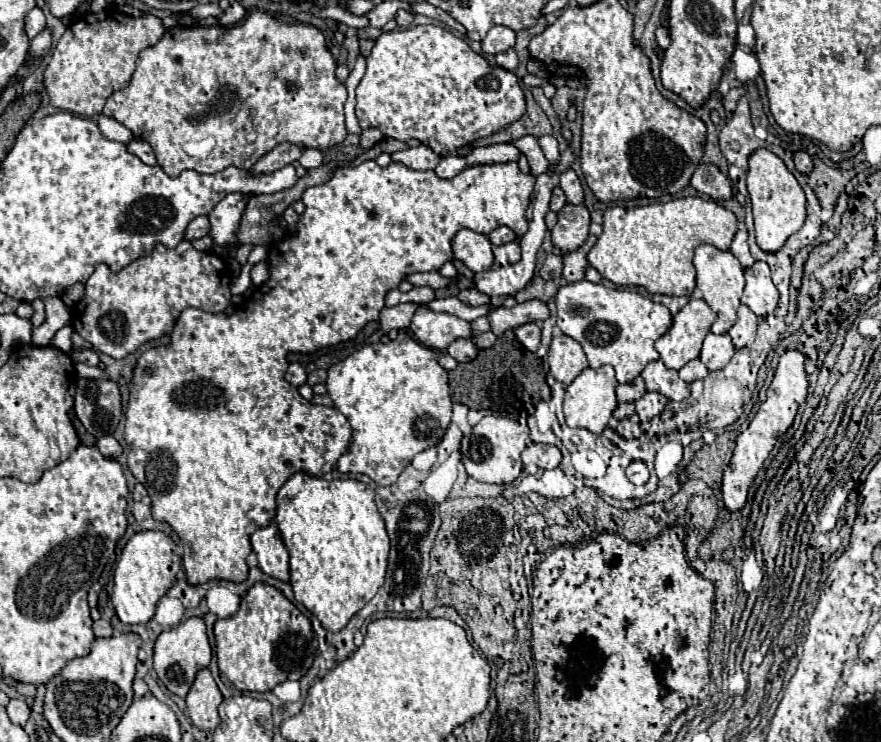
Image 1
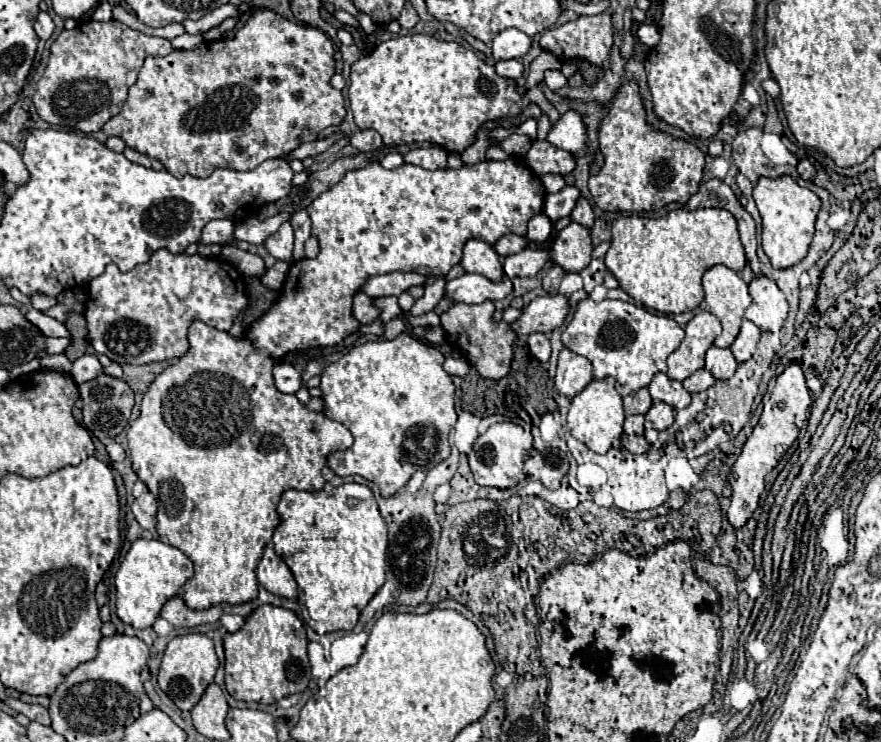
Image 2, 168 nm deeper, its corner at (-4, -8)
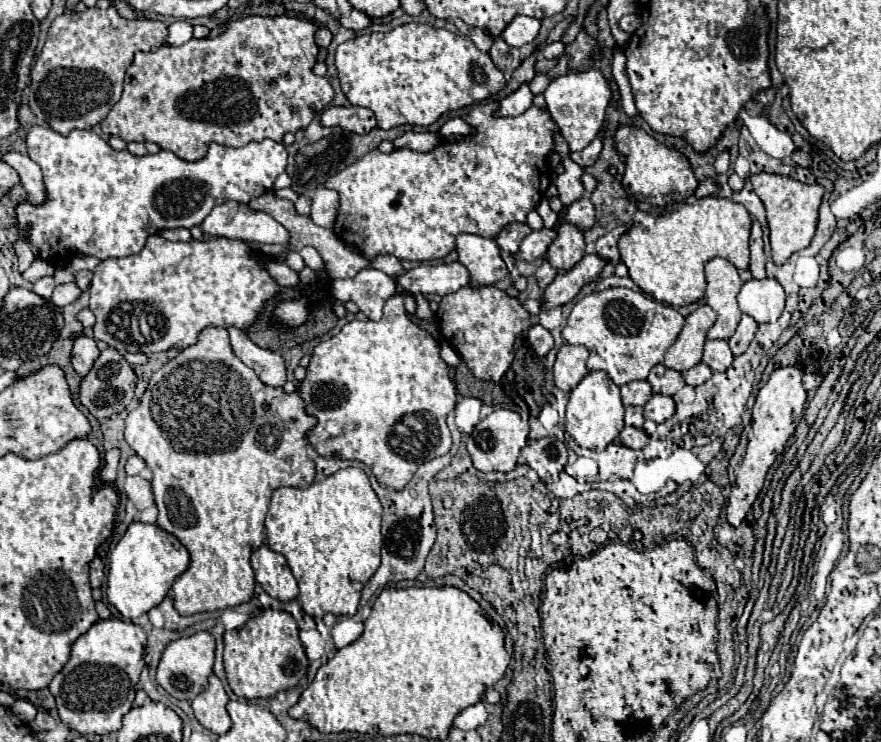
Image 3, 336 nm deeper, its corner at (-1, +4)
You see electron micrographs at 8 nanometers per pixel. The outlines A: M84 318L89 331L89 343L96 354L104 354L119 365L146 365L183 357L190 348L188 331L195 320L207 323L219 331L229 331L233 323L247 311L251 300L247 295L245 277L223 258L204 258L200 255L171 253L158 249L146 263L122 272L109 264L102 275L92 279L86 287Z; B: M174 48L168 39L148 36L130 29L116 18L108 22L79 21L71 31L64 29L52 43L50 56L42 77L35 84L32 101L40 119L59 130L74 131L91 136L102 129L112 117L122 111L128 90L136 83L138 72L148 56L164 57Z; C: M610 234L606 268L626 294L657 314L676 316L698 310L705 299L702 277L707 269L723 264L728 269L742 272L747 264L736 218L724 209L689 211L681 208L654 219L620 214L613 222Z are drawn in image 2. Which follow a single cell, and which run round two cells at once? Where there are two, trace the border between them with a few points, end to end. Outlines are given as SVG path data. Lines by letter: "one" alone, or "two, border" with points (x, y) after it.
A: one
B: one
C: one

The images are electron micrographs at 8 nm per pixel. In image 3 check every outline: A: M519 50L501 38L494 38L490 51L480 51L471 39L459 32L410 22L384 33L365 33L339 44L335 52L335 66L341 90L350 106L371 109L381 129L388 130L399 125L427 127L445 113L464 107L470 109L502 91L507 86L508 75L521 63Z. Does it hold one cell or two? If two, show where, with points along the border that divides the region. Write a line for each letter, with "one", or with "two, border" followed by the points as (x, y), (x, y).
A: two, border (488, 52), (492, 62), (507, 76)

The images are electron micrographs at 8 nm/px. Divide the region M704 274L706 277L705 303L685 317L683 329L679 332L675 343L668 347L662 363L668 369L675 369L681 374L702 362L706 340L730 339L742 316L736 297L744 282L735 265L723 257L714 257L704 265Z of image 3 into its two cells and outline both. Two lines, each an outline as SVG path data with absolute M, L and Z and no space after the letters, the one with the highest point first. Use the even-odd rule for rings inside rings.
M714 257L704 265L706 292L704 302L717 318L707 333L708 340L728 340L735 333L742 312L739 310L737 294L743 286L738 269L723 257Z
M706 303L685 317L683 329L675 343L665 352L662 364L683 374L702 362L704 346L708 340L707 333L715 324L716 318L715 311Z

